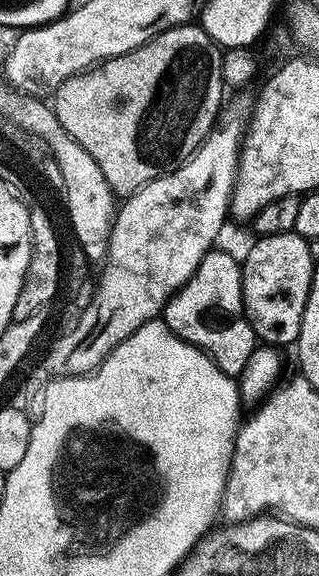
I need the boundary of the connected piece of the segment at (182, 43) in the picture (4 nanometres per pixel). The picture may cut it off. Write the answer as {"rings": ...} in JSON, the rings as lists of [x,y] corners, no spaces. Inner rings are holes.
{"rings":[[[189,22],[159,32],[142,46],[72,76],[56,90],[54,111],[58,122],[62,122],[62,126],[85,148],[90,158],[102,166],[102,174],[106,174],[106,180],[117,197],[127,198],[151,180],[179,168],[196,155],[200,143],[216,125],[216,118],[226,100],[224,92],[226,85],[222,78],[222,49],[205,34],[203,28]],[[160,84],[168,84],[170,88],[170,100],[166,100],[164,106],[168,116],[140,116],[146,104],[152,100],[156,86],[160,88]]]}

